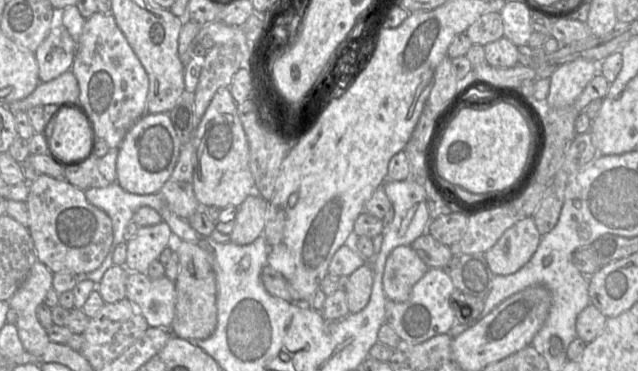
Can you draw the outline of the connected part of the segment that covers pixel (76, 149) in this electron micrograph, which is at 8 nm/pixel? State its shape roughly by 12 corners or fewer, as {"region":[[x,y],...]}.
{"region":[[76,109],[54,113],[41,133],[63,162],[88,152],[89,129]]}

